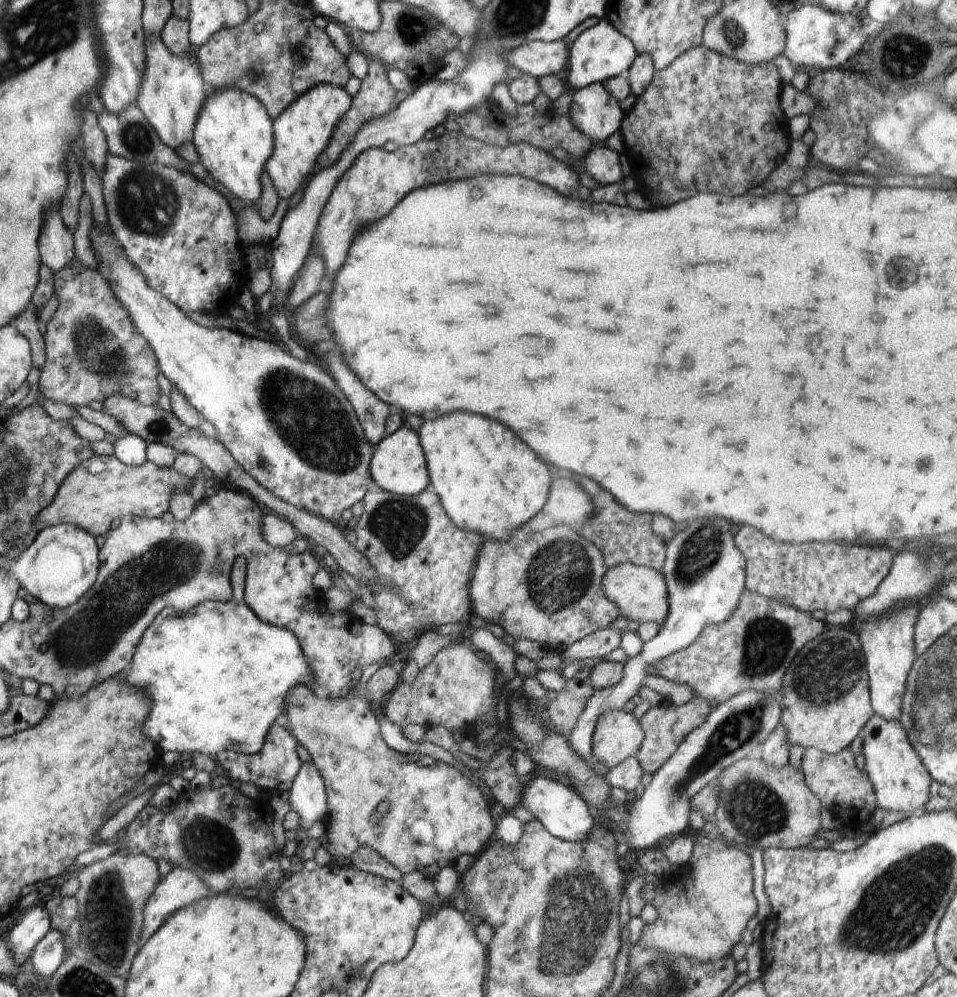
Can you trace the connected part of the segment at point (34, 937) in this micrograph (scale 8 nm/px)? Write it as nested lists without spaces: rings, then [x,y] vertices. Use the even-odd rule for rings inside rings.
[[[42,902],[21,914],[17,921],[5,941],[13,960],[23,965],[36,944],[51,930],[51,920]]]

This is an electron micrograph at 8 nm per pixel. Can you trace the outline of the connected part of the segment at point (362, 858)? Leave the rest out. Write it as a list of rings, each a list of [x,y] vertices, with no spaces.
[[[372,847],[358,848],[349,856],[349,862],[358,870],[390,879],[395,883],[400,884],[403,880],[403,874]]]

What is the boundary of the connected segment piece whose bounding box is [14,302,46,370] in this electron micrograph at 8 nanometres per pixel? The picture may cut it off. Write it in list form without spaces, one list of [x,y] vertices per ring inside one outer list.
[[[30,302],[28,308],[16,317],[14,326],[30,341],[32,345],[32,360],[36,368],[42,370],[46,362],[45,340],[38,327],[39,317],[37,312],[35,306]]]

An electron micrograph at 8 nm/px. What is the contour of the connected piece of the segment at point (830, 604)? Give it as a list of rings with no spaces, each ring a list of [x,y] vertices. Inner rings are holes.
[[[742,525],[735,528],[734,540],[739,551],[744,555],[746,568],[745,588],[750,592],[758,593],[767,599],[774,599],[781,603],[797,608],[799,611],[824,610],[824,612],[836,612],[840,608],[853,608],[863,598],[872,596],[880,583],[886,578],[890,572],[893,556],[887,546],[856,545],[856,544],[838,544],[838,542],[830,542],[830,544],[820,544],[820,542],[812,542],[812,544],[788,544],[780,541],[772,540],[764,536],[757,528]]]

